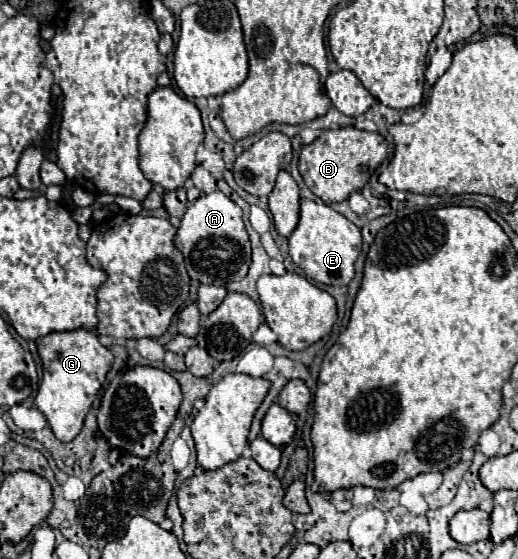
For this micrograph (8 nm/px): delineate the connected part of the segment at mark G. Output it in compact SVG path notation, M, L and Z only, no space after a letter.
M86 328L52 332L38 340L38 354L42 360L42 382L34 398L36 408L44 412L54 436L62 442L74 440L84 424L84 416L90 410L94 396L102 388L106 374L114 362L108 348L98 342L98 334Z

